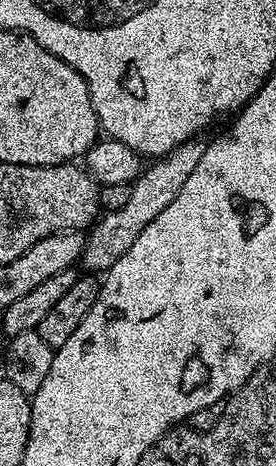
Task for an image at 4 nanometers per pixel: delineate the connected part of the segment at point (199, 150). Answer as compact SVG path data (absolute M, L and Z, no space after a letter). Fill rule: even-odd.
M201 139L184 141L176 149L169 152L168 157L163 157L152 162L153 165L144 170L141 176L133 182L131 186L131 195L127 198L127 203L119 211L105 213L88 230L85 237L85 246L81 252L80 264L86 265L88 272L93 275L104 275L106 271L113 266L119 259L123 259L123 254L131 248L131 243L139 239L139 234L143 232L143 227L151 223L151 219L156 219L164 209L166 209L171 199L179 195L183 188L183 183L191 176L191 171L195 171L199 159L203 159L203 151L206 142Z

